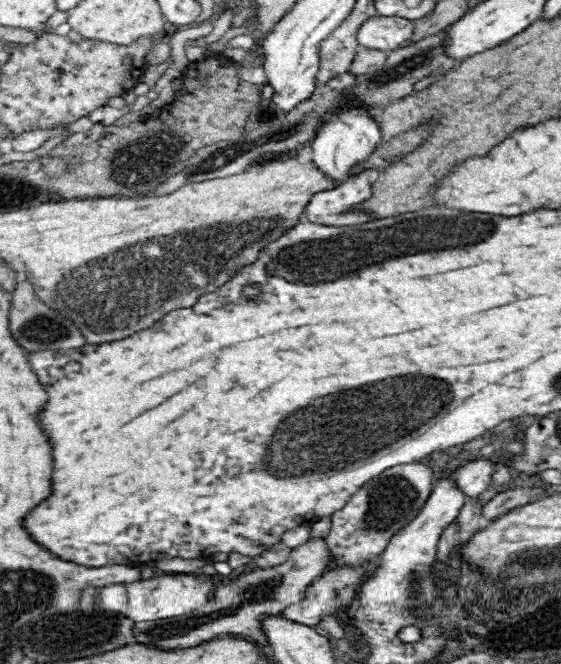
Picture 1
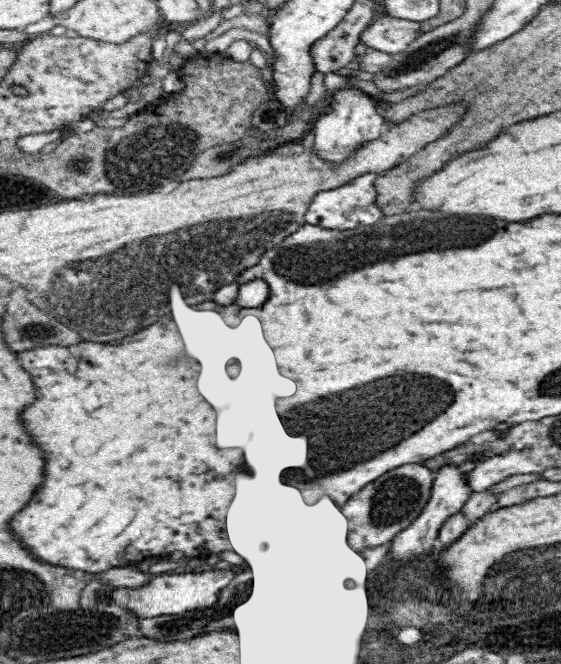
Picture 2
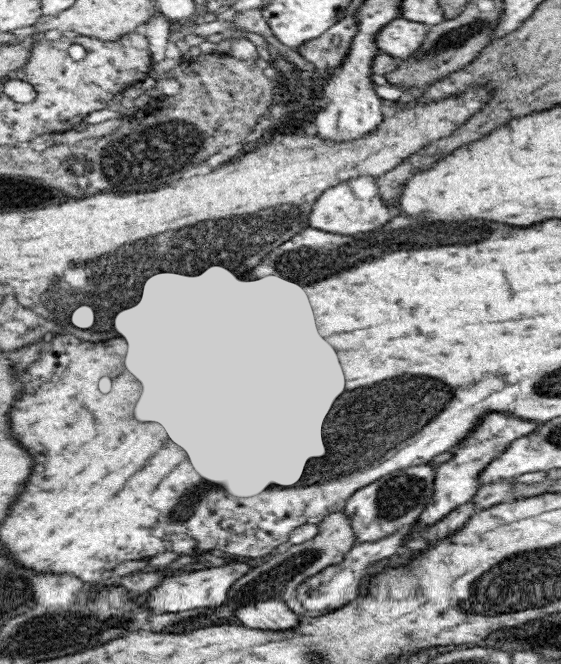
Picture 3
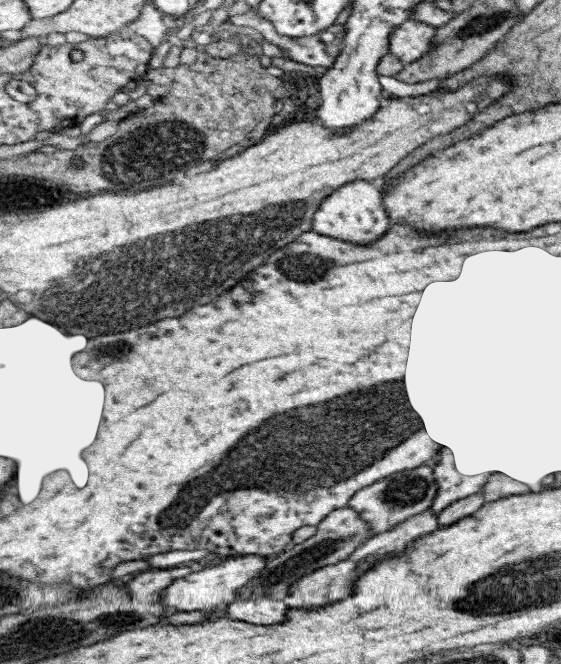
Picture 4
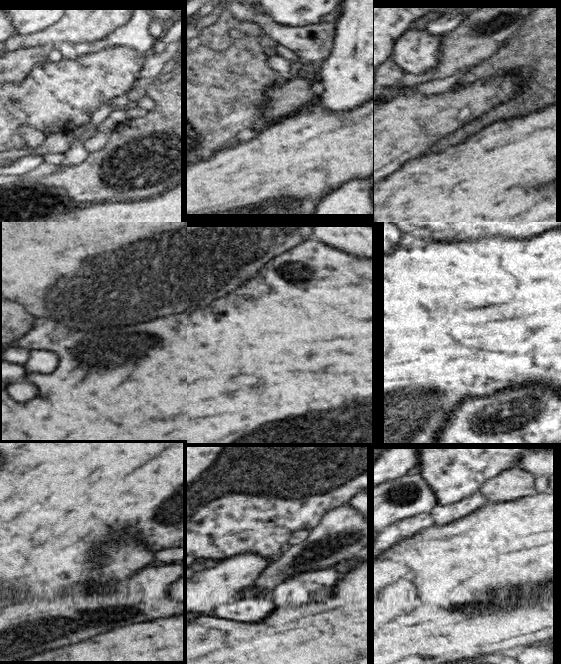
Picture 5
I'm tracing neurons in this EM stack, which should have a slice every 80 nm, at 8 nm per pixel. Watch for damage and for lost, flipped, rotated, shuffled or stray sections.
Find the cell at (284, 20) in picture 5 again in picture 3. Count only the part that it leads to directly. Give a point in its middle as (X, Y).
(313, 3)

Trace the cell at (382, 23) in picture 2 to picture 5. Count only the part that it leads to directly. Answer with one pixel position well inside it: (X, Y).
(418, 52)

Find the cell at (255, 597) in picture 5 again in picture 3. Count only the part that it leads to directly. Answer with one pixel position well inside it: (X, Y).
(269, 615)

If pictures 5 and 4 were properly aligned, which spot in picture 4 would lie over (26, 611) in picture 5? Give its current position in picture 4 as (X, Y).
(31, 614)

